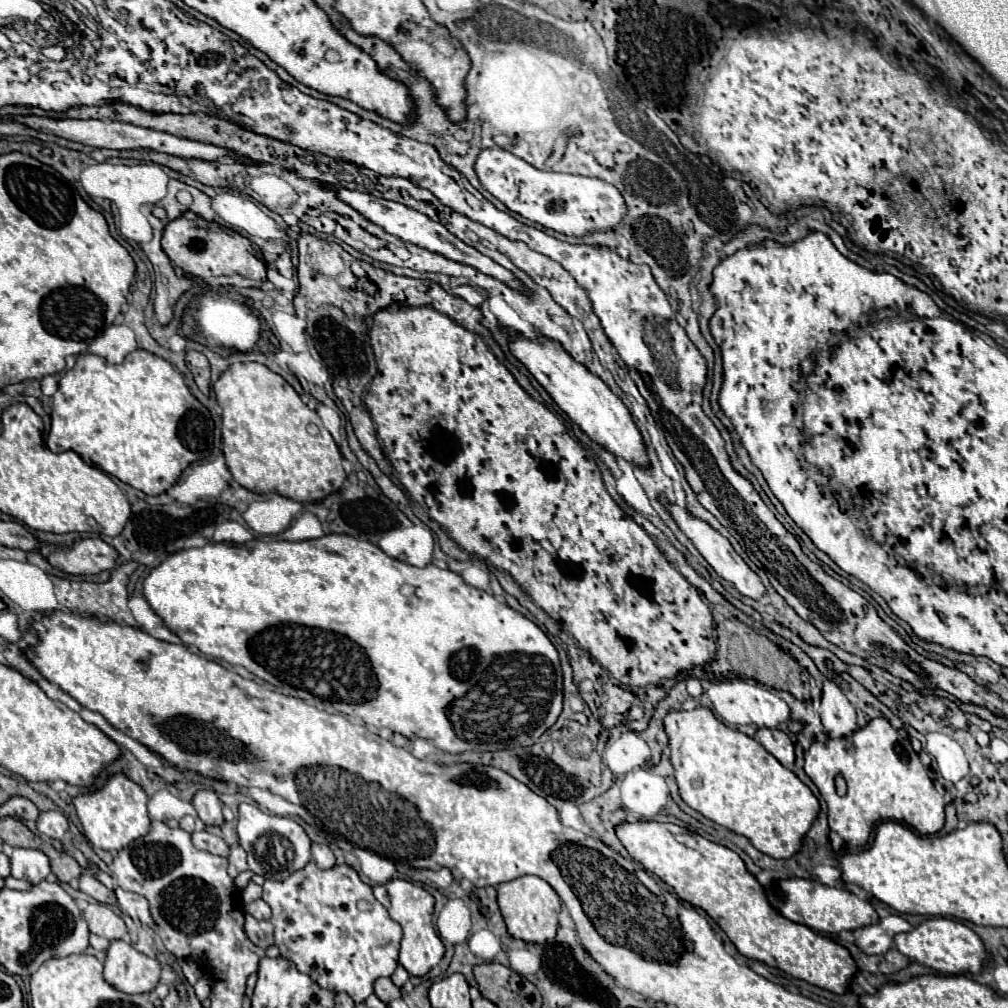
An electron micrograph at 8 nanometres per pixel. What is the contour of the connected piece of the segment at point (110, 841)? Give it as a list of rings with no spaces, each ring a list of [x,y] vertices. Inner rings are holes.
[[[111,774],[103,786],[93,792],[85,792],[73,798],[73,806],[77,816],[83,824],[83,832],[91,846],[103,848],[107,852],[119,852],[131,840],[145,836],[149,830],[149,816],[147,816],[147,794],[145,790],[129,780],[125,774]]]

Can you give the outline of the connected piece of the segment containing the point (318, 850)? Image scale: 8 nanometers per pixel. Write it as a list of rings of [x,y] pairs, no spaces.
[[[313,844],[311,846],[311,854],[313,854],[313,862],[319,868],[333,868],[335,866],[335,856],[331,852],[331,848],[327,844]]]

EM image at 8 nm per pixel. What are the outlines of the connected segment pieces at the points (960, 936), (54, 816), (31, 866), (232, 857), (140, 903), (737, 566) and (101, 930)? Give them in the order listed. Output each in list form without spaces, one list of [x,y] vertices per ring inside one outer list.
[[[927,918],[911,932],[897,934],[895,946],[913,962],[933,968],[939,974],[979,974],[985,960],[985,946],[981,938],[969,926],[953,918]]]
[[[49,810],[49,812],[41,812],[37,818],[37,830],[41,836],[45,838],[55,838],[55,840],[63,840],[69,832],[69,822],[65,818],[63,812],[59,810]]]
[[[15,848],[11,856],[11,876],[23,878],[31,884],[39,884],[51,874],[49,858],[41,850],[27,850],[27,848]]]
[[[231,846],[231,852],[229,852],[229,876],[235,878],[243,870],[249,870],[247,860],[245,860],[245,850],[241,846]]]
[[[117,888],[115,894],[117,894],[117,902],[119,902],[123,912],[127,912],[131,918],[139,918],[139,922],[147,924],[149,928],[155,928],[155,920],[149,912],[149,904],[141,894],[127,892],[123,888]]]
[[[667,504],[667,510],[669,510],[669,514],[673,516],[673,520],[677,522],[677,526],[683,530],[683,534],[685,534],[685,536],[693,542],[693,546],[699,550],[699,554],[711,564],[711,568],[713,568],[723,580],[731,582],[743,596],[749,596],[749,598],[755,598],[755,600],[765,594],[765,588],[763,588],[759,576],[743,562],[743,558],[733,550],[733,546],[729,544],[729,540],[727,540],[721,532],[717,532],[717,530],[711,528],[705,520],[693,516],[687,508],[681,508],[679,504]]]
[[[87,904],[83,910],[83,916],[89,924],[89,932],[103,936],[107,940],[117,940],[127,934],[127,926],[121,920],[121,916],[107,904]]]

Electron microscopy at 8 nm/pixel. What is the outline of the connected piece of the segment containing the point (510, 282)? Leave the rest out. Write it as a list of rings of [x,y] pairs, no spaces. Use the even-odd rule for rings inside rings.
[[[339,188],[339,198],[341,198],[341,200],[345,200],[349,206],[353,206],[357,212],[361,212],[367,220],[371,220],[373,224],[381,226],[385,232],[389,232],[389,234],[393,234],[393,236],[401,238],[403,242],[417,244],[417,246],[421,246],[421,248],[425,248],[425,250],[437,252],[437,254],[441,254],[441,256],[447,256],[449,260],[457,260],[457,262],[469,264],[469,266],[477,268],[479,272],[489,274],[489,276],[493,276],[493,278],[499,278],[499,280],[501,280],[501,282],[505,282],[507,286],[511,286],[511,288],[517,288],[517,290],[523,290],[523,292],[525,292],[525,288],[521,286],[521,282],[519,282],[515,276],[511,276],[511,272],[509,272],[509,270],[501,268],[499,264],[495,264],[495,262],[493,262],[493,260],[489,260],[487,256],[479,254],[475,248],[471,248],[471,246],[463,244],[463,242],[461,242],[459,238],[455,238],[455,236],[453,236],[453,234],[451,234],[451,232],[449,232],[443,224],[433,222],[433,220],[431,220],[431,218],[427,218],[425,214],[421,214],[421,212],[417,212],[417,210],[413,210],[413,208],[405,206],[405,204],[399,204],[399,202],[381,200],[381,198],[375,198],[375,196],[371,196],[371,194],[351,192],[351,190],[345,190],[345,188]]]

